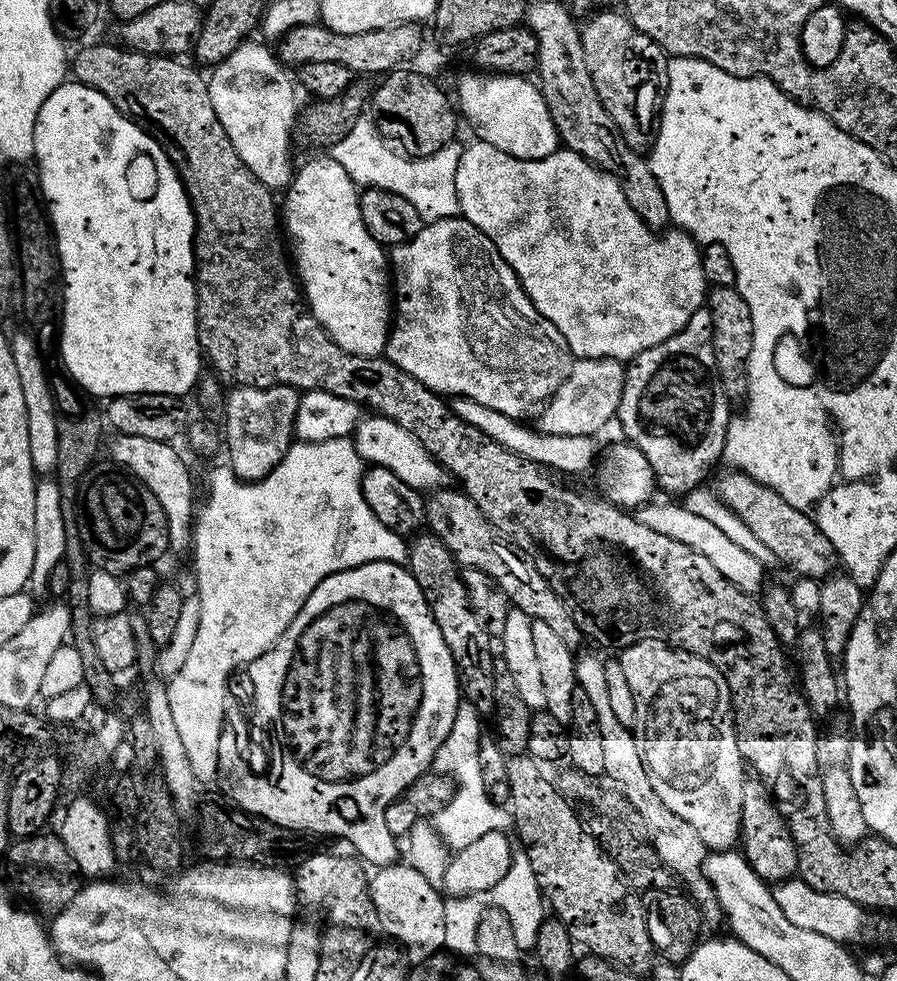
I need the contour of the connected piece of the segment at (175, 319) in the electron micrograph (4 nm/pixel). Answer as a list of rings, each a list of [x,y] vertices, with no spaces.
[[[65,82],[58,85],[48,95],[46,102],[42,102],[42,110],[38,110],[38,122],[34,126],[34,164],[40,167],[38,188],[42,193],[43,199],[46,201],[46,212],[50,217],[50,223],[56,238],[56,252],[60,256],[60,270],[62,273],[62,323],[58,329],[58,352],[60,348],[60,356],[64,359],[64,364],[62,364],[63,371],[67,372],[84,389],[85,393],[93,398],[101,398],[100,396],[104,396],[103,398],[111,398],[113,396],[125,396],[126,394],[142,394],[143,392],[149,392],[150,394],[170,394],[171,396],[179,396],[181,398],[187,397],[187,392],[189,395],[196,388],[197,381],[202,374],[202,369],[200,369],[200,364],[202,365],[202,353],[200,351],[198,330],[196,329],[196,281],[194,279],[196,274],[196,216],[192,213],[192,203],[188,201],[184,184],[180,181],[180,175],[177,174],[175,166],[170,162],[170,158],[164,153],[162,146],[148,131],[141,128],[135,120],[130,120],[124,113],[119,112],[101,92],[85,84]]]

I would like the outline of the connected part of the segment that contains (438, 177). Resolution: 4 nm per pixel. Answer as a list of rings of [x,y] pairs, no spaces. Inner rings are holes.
[[[361,118],[352,124],[352,129],[338,143],[331,145],[330,155],[358,186],[402,194],[414,206],[414,210],[418,210],[421,221],[431,222],[460,215],[456,175],[462,148],[458,145],[456,142],[447,144],[433,156],[409,158],[381,136],[371,119]]]

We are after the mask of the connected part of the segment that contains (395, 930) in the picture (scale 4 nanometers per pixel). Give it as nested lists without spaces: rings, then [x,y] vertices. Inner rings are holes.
[[[407,862],[388,864],[385,868],[376,868],[373,873],[372,881],[369,879],[366,884],[368,899],[385,933],[403,949],[407,959],[425,960],[430,954],[441,951],[446,942],[443,913],[446,900],[441,889],[430,886],[430,882]]]

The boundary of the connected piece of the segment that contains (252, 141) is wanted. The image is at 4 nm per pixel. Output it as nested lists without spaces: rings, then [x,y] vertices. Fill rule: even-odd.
[[[245,40],[222,63],[211,69],[212,76],[210,72],[207,77],[208,93],[214,114],[218,114],[222,130],[226,130],[230,142],[234,142],[238,158],[246,162],[248,169],[266,187],[284,190],[292,183],[294,175],[294,163],[288,151],[292,148],[292,140],[294,144],[298,88],[293,73],[292,76],[288,73],[291,71],[281,63],[277,53],[273,49],[271,52],[267,43],[257,40]]]

